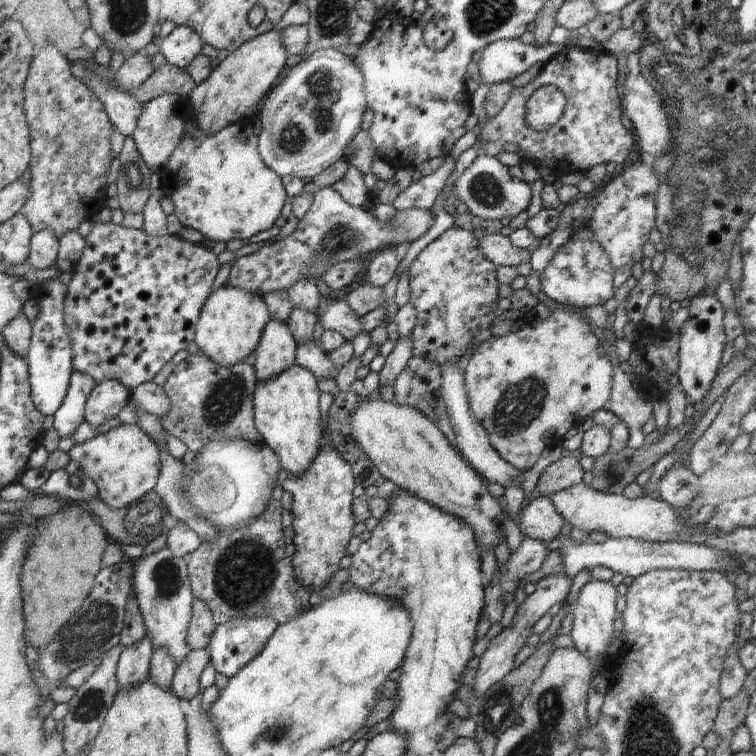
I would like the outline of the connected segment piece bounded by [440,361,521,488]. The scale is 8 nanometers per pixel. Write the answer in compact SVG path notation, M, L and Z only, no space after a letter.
M458 361L449 363L441 368L441 393L447 408L450 424L455 432L454 446L463 454L464 458L472 465L472 468L484 478L487 483L497 482L500 486L516 485L520 487L520 471L508 464L490 444L484 427L475 419L470 410L465 391L465 373L458 370Z

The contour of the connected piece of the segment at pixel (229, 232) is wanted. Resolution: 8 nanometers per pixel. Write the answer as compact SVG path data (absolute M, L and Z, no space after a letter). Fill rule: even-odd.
M242 119L213 135L205 135L197 126L192 136L181 138L168 164L160 172L161 190L173 200L173 214L182 227L197 230L201 237L212 238L220 243L229 240L248 240L274 226L286 202L286 190L278 176L264 164L258 152L257 135L253 132L254 119Z

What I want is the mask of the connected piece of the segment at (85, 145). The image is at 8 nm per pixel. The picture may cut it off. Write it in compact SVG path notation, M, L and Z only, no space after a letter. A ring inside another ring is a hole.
M48 45L35 54L23 86L23 110L29 126L31 181L29 193L19 212L31 224L33 234L50 229L60 240L66 233L77 231L84 220L94 220L108 198L106 170L113 163L112 124L102 101L95 92L70 72L70 62L54 46Z

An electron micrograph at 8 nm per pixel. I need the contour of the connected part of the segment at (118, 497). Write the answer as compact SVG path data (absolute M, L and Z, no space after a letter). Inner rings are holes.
M122 423L104 435L97 436L83 444L74 445L67 453L71 460L81 464L84 476L94 480L94 484L98 487L98 498L111 509L128 509L136 504L137 500L153 490L161 471L160 451L157 444L140 426L136 425Z

